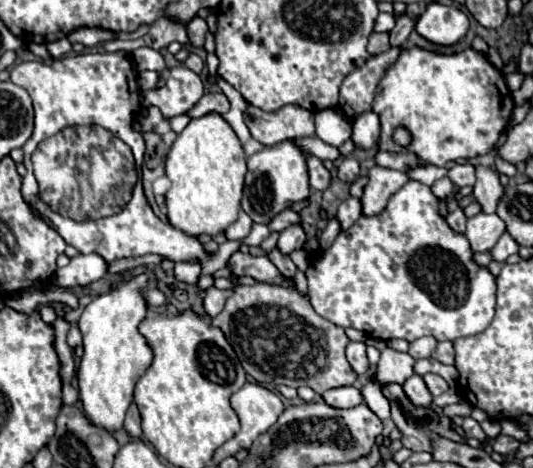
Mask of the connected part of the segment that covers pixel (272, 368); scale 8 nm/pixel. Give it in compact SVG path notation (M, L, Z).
M271 283L241 285L241 287L237 287L237 289L233 291L233 295L227 299L227 303L225 303L225 309L223 309L223 311L221 311L217 317L213 317L213 319L211 319L211 325L219 327L219 329L225 333L225 337L227 337L227 341L233 345L233 349L235 349L235 353L237 353L237 357L239 357L239 361L241 361L243 369L245 369L245 373L247 373L247 375L251 375L251 377L253 377L257 383L287 385L287 387L293 387L293 389L299 389L299 387L311 387L311 389L313 389L313 391L317 391L317 393L323 393L323 391L327 391L327 389L333 389L333 387L349 387L349 385L355 385L357 373L353 371L353 367L347 363L347 357L345 357L345 349L347 349L347 343L349 343L349 337L345 335L343 327L339 327L339 325L335 325L335 323L331 323L331 321L327 321L327 319L319 317L319 315L315 313L315 309L311 307L309 295L293 295L290 292L291 289L297 290L295 285L292 285L288 288L282 287L281 285L271 285Z

